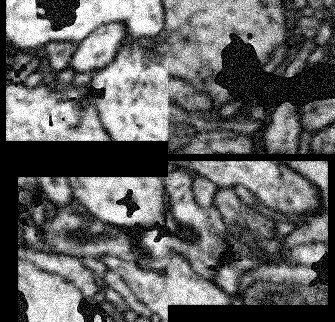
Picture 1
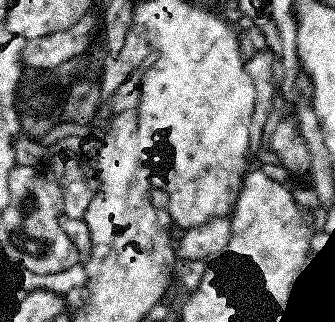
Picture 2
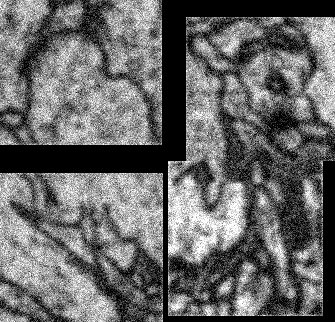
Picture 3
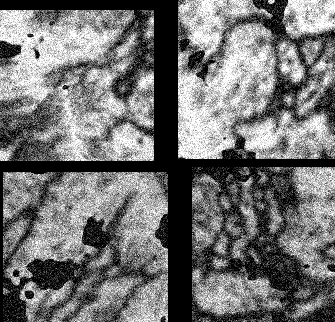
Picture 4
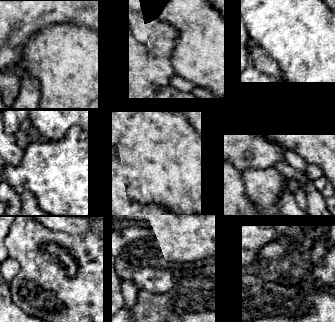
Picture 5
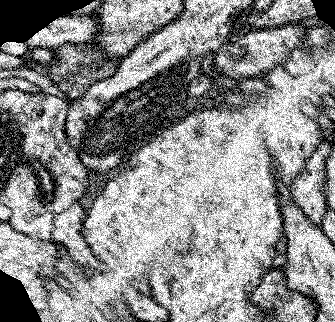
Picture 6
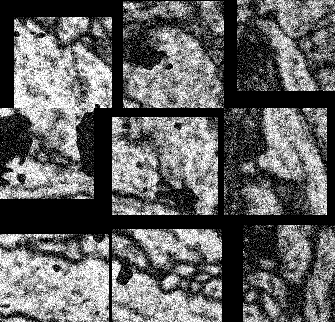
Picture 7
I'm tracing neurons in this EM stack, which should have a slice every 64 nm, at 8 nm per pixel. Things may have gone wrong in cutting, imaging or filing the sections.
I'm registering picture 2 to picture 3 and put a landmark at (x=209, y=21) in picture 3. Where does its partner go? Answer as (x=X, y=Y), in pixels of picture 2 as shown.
(x=69, y=284)

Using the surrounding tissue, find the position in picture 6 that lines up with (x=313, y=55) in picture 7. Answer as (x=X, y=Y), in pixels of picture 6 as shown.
(x=82, y=78)

